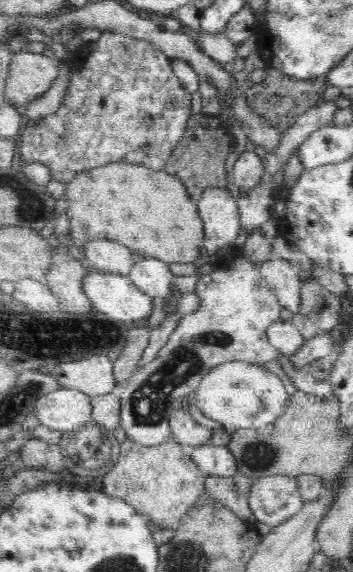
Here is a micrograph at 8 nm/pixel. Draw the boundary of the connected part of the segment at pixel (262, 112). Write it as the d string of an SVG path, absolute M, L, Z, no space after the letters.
M271 66L265 69L266 78L264 81L253 84L252 87L244 87L243 92L247 104L253 114L267 121L280 134L285 133L291 125L295 124L295 119L308 111L312 106L316 106L321 101L321 93L327 86L327 78L315 76L311 79L299 80L293 76L283 73L281 70Z

